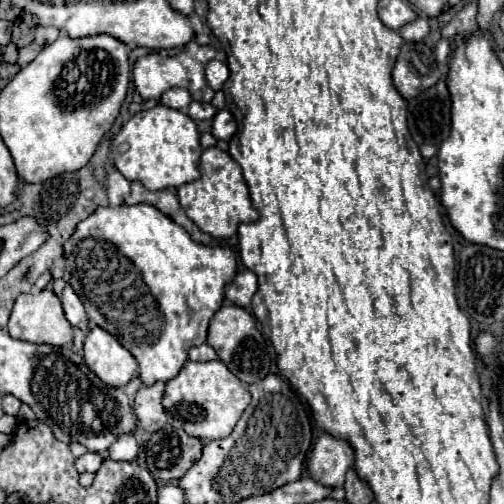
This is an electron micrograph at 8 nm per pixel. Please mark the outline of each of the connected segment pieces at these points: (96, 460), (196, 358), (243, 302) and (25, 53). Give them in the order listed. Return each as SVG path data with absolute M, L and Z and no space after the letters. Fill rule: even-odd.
M87 452L87 454L83 454L81 458L75 460L75 466L77 466L79 472L91 472L91 474L95 474L95 472L101 468L103 460L105 460L105 458L103 458L101 454L91 454L91 452Z
M199 344L199 346L193 346L189 350L191 362L209 362L209 360L215 360L215 358L217 358L217 352L209 344Z
M241 270L235 276L235 280L227 286L225 294L227 294L227 300L229 302L247 308L247 306L251 306L251 298L257 292L257 288L259 288L257 276L251 270Z
M35 42L29 44L29 46L25 46L25 48L21 48L19 50L19 66L27 66L29 62L35 60L37 54L39 54L39 50L35 50Z

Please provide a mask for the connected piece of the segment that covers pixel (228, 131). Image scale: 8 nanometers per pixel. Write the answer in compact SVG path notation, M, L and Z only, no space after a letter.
M219 110L213 118L213 130L211 134L217 138L217 140L231 140L231 136L235 134L237 130L237 122L233 118L233 114L229 110Z

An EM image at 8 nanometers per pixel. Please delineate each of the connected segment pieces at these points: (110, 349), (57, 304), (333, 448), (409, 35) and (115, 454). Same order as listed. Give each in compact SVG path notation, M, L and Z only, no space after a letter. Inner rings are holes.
M91 326L85 338L85 362L105 384L115 388L125 386L139 368L133 354L99 326Z
M41 290L41 292L29 292L15 300L11 318L9 318L9 334L19 340L35 342L35 344L51 344L51 346L63 346L73 342L73 326L63 314L61 300L53 290Z
M323 434L311 450L307 470L309 476L319 484L341 488L345 472L353 462L355 462L355 452L347 440Z
M419 18L419 20L415 20L415 22L411 22L411 24L405 24L403 28L399 28L399 34L407 40L407 42L411 42L411 40L421 40L421 36L427 36L429 34L429 22L427 22L427 18Z
M121 436L111 448L109 448L109 458L115 462L129 462L135 464L139 462L139 444L133 436Z

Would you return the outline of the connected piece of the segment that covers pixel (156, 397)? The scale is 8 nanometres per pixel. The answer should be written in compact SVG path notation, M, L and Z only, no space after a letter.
M155 382L153 386L143 386L137 390L135 394L135 404L137 404L137 418L139 424L143 424L143 428L147 432L157 432L165 426L167 418L161 406L161 396L163 396L163 382Z

